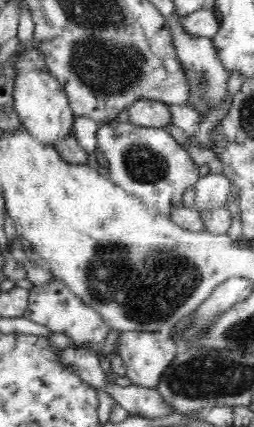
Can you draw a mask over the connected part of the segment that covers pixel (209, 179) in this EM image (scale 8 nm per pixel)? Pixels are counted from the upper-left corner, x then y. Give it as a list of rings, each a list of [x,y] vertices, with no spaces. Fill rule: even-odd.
[[[213,171],[201,176],[195,186],[195,210],[210,210],[227,206],[230,191],[233,186],[231,180],[220,171]]]

